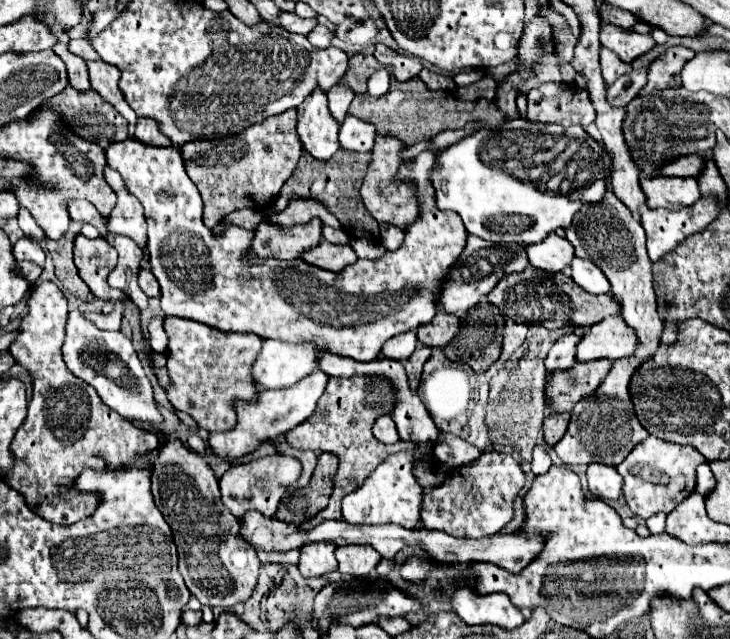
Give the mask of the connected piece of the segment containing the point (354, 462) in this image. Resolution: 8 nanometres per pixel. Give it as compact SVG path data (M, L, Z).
M356 375L356 377L348 377L348 379L330 379L324 395L318 401L316 413L308 421L304 421L304 425L298 425L290 433L286 433L288 445L292 445L296 449L312 449L316 453L328 451L338 457L338 471L334 475L334 491L330 495L328 507L324 511L320 511L316 517L302 523L300 529L312 529L326 519L340 521L342 519L342 511L340 511L342 499L348 493L356 491L380 461L384 461L388 455L392 455L396 451L406 451L406 449L416 447L414 443L384 445L384 443L376 441L376 437L372 435L374 421L382 415L390 415L394 405L396 405L396 389L384 377L378 377L378 375L358 377Z

